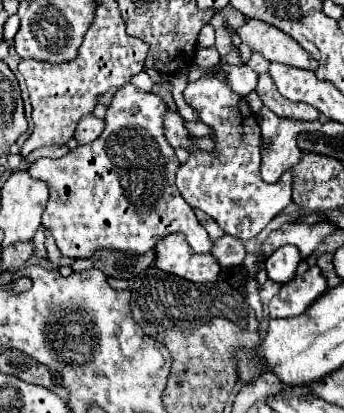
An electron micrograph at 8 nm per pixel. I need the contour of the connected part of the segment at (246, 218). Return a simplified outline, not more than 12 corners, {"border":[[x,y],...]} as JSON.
{"border":[[221,77],[185,101],[215,153],[189,155],[177,189],[247,241],[291,203],[292,174],[261,181],[261,133]]}

